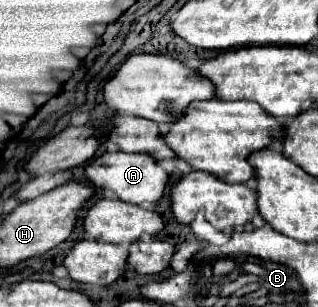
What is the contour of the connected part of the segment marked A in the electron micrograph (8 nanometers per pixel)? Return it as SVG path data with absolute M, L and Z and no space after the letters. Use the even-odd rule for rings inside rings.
M105 152L85 164L85 178L91 186L99 190L111 190L119 200L129 204L155 204L169 182L169 174L155 164L155 160L147 154L127 154L127 152Z

